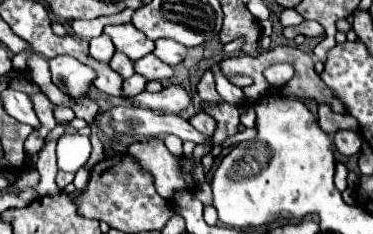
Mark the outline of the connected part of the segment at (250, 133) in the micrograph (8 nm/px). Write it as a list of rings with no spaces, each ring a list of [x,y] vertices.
[[[246,128],[246,130],[242,130],[242,132],[238,132],[236,136],[232,136],[232,138],[228,138],[226,142],[224,142],[224,146],[232,146],[232,144],[238,144],[238,142],[244,142],[244,140],[254,140],[256,138],[256,128]]]

